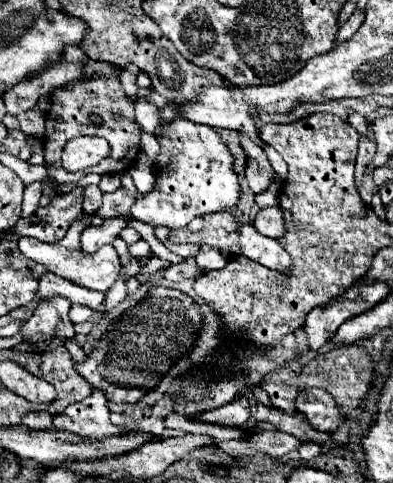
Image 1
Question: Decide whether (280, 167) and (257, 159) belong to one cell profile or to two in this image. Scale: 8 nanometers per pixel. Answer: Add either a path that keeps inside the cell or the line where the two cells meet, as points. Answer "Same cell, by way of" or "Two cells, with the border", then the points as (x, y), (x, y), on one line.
Two cells, with the border (264, 148), (265, 154), (267, 154), (270, 164), (274, 169), (274, 172), (276, 173), (277, 177)

